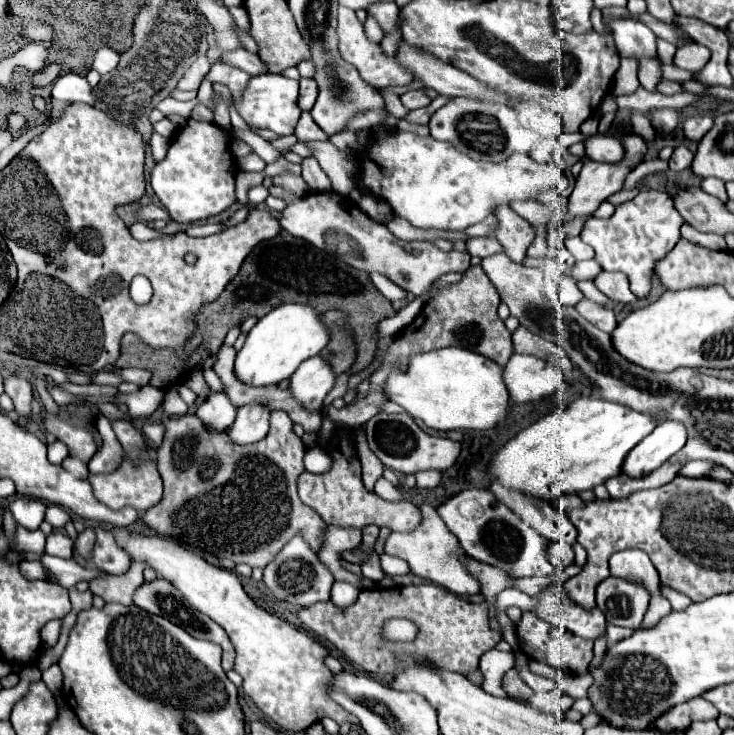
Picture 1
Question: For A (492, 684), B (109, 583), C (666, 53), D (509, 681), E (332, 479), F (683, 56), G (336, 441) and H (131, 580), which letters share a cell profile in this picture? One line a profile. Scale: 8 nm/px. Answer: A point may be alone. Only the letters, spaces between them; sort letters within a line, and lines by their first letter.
A
B H
C
D
E G
F

